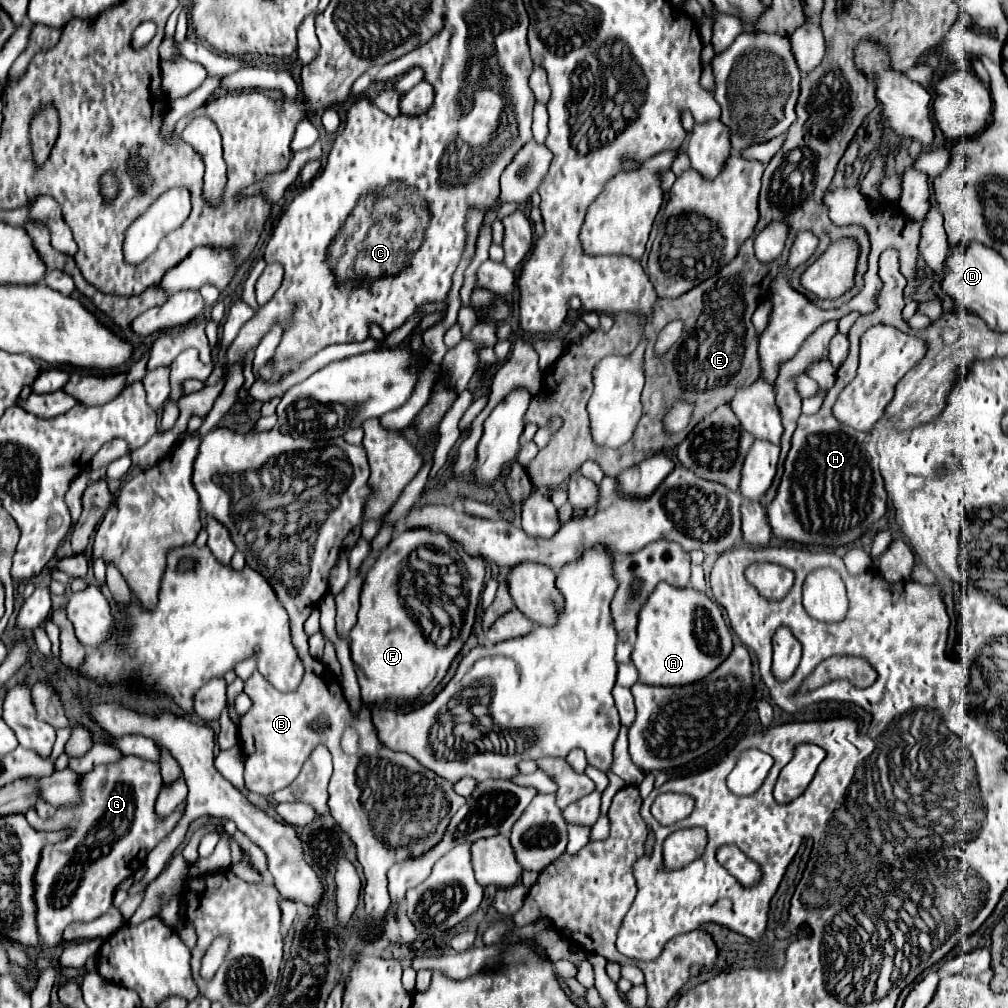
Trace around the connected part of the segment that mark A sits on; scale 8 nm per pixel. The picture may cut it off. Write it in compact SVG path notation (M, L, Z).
M662 582L640 612L638 640L632 660L642 684L686 686L690 682L700 682L714 672L726 656L730 656L732 648L732 634L716 602L712 602L704 592L692 588L678 590Z

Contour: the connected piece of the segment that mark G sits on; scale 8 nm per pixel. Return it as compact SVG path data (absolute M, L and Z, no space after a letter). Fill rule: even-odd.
M126 756L114 764L96 766L92 772L84 776L82 782L82 796L84 804L74 810L58 810L52 818L42 820L34 810L26 812L26 820L38 828L48 832L58 832L70 828L70 836L64 842L50 844L42 850L42 860L36 872L36 918L38 918L38 933L42 944L63 946L63 932L66 926L74 922L92 922L112 906L116 886L136 874L144 862L148 852L170 834L184 812L184 804L166 818L160 818L154 810L156 798L160 794L160 766L156 762L142 760L138 756Z

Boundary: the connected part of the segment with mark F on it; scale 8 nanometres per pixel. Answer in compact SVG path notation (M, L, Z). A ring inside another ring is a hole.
M410 528L410 530L404 530L400 536L392 538L390 544L376 558L372 568L366 572L364 586L360 592L358 622L350 630L350 636L348 636L350 638L350 658L352 658L354 668L356 668L356 676L358 676L360 688L362 688L364 703L383 704L389 700L389 702L398 704L398 700L400 702L402 700L413 702L422 696L422 692L427 691L427 695L430 695L442 682L452 660L458 656L458 652L462 650L464 642L470 636L472 624L474 624L472 616L476 616L478 598L484 590L486 566L482 560L474 560L472 556L470 558L464 556L466 558L464 566L468 570L468 580L464 586L468 590L470 606L468 606L466 622L460 630L460 636L450 640L448 646L438 648L434 642L426 640L422 636L422 630L418 630L418 626L414 626L414 620L403 606L398 594L398 574L400 574L402 560L406 560L408 554L412 550L416 550L416 546L422 546L426 542L434 544L436 548L440 548L440 544L448 542L454 558L458 558L458 554L466 554L458 542L450 540L442 532L432 532L428 528ZM474 572L478 572L478 574L474 574Z

